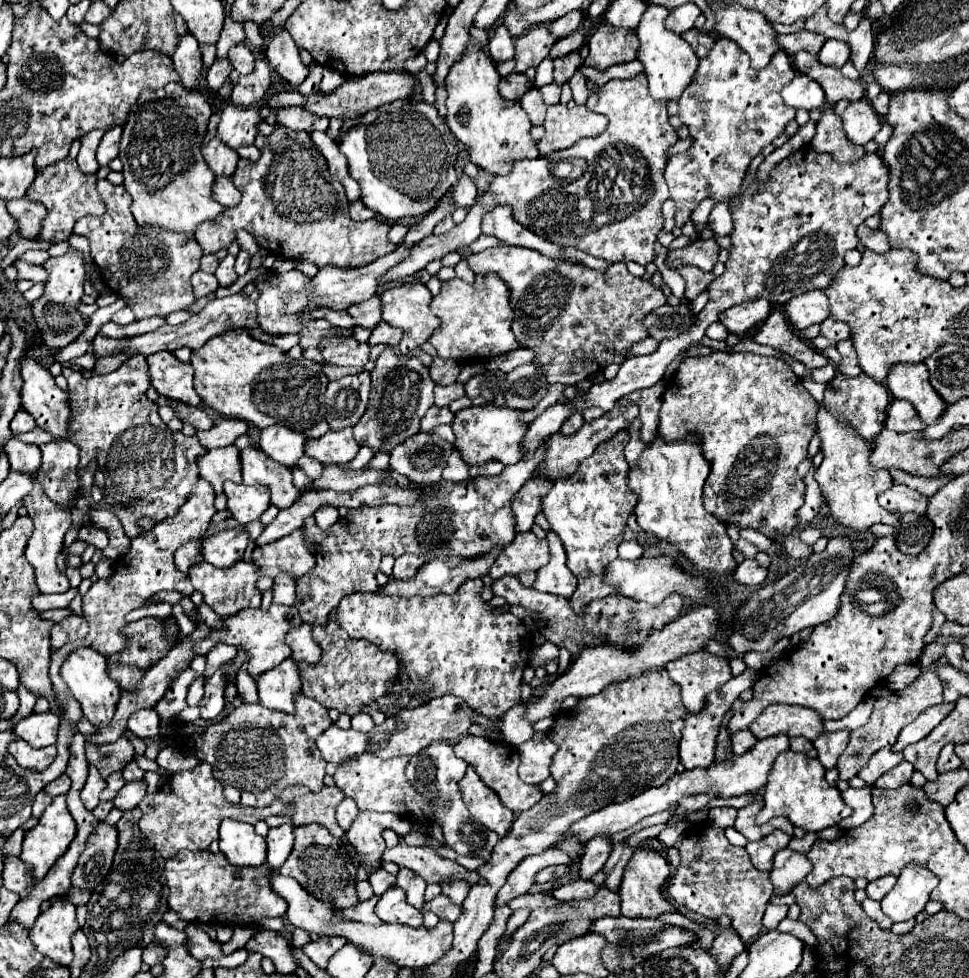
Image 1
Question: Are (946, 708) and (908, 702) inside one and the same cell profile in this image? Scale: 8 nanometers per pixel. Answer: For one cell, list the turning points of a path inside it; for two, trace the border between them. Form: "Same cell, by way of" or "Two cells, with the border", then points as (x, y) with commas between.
Two cells, with the border (892, 747), (897, 742), (897, 737), (904, 726), (912, 723), (925, 709), (943, 702)

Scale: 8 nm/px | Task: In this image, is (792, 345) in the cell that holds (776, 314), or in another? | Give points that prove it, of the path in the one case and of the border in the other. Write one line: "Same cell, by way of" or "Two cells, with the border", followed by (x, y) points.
Same cell, by way of (779, 332)

